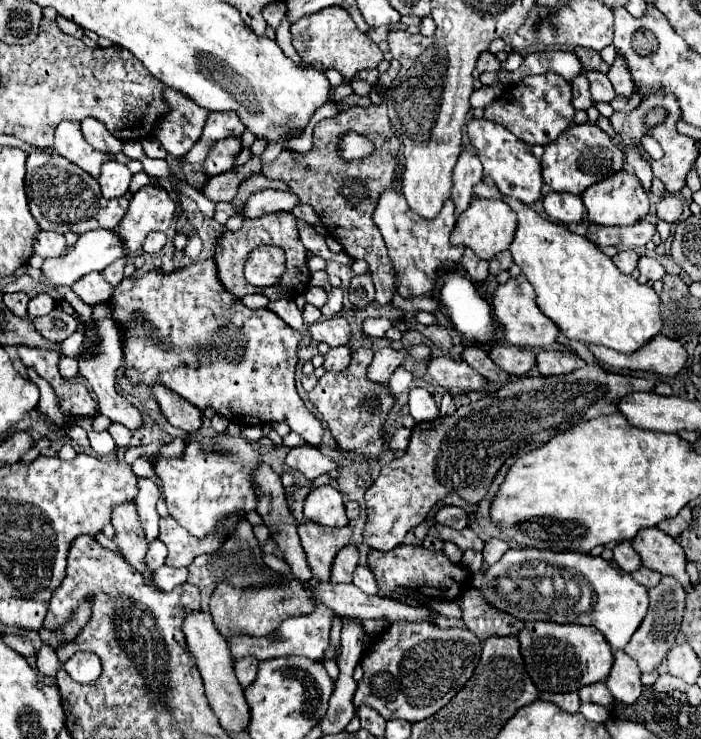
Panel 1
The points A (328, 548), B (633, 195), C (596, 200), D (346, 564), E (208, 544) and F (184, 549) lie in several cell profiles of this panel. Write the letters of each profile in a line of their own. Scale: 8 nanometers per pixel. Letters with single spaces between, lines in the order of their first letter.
A
B C
D
E F

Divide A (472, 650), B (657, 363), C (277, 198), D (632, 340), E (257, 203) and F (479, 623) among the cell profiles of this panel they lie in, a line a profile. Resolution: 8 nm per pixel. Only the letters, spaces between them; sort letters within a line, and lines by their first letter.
A
B
C E
D
F

